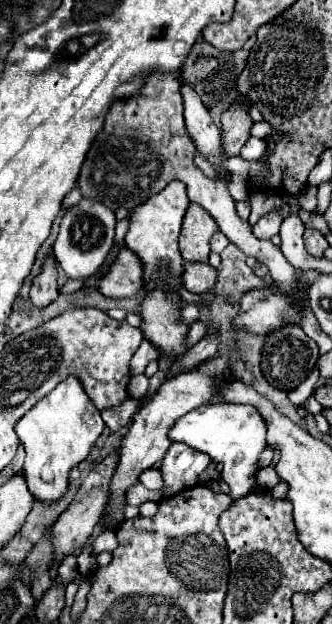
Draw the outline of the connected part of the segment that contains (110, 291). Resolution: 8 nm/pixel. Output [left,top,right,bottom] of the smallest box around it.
[99,248,143,298]

